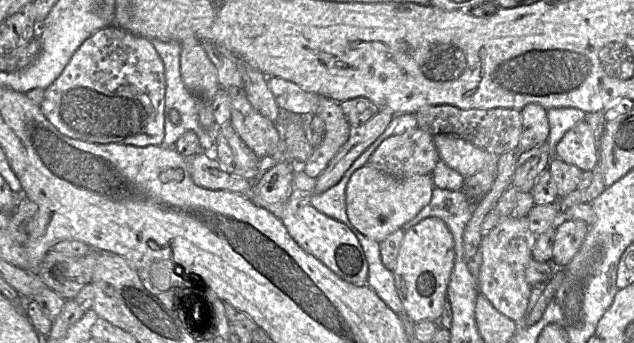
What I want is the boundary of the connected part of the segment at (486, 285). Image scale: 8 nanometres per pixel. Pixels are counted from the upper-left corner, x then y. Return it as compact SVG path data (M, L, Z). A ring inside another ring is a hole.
M526 216L506 217L484 234L480 243L482 262L477 281L479 294L484 295L498 312L517 324L521 324L528 314L532 287L527 282L525 273L533 259L532 250L536 237L529 228Z

